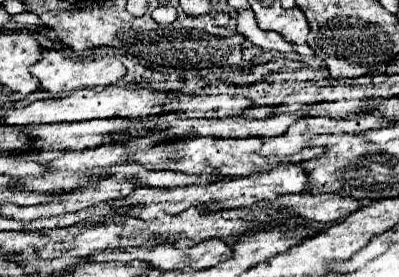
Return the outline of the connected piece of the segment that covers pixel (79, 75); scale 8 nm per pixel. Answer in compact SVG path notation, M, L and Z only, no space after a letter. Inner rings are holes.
M56 49L42 51L40 59L30 67L30 73L40 81L40 89L48 91L52 97L64 91L76 91L86 87L108 87L112 83L118 83L122 75L126 73L124 65L116 57L100 57L100 61L74 61L70 57L64 57Z

